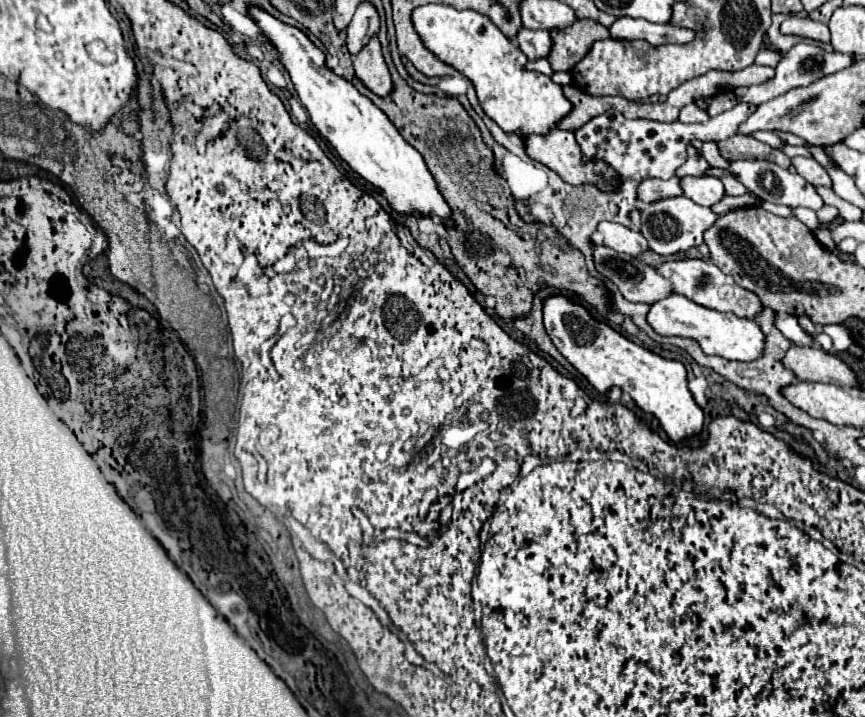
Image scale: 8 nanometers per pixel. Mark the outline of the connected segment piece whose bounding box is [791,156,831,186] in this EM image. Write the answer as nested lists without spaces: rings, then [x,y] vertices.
[[[795,156],[791,158],[791,164],[797,168],[797,172],[811,184],[821,184],[821,186],[831,186],[831,178],[825,172],[825,168],[815,162],[813,158],[805,158],[805,156]]]

